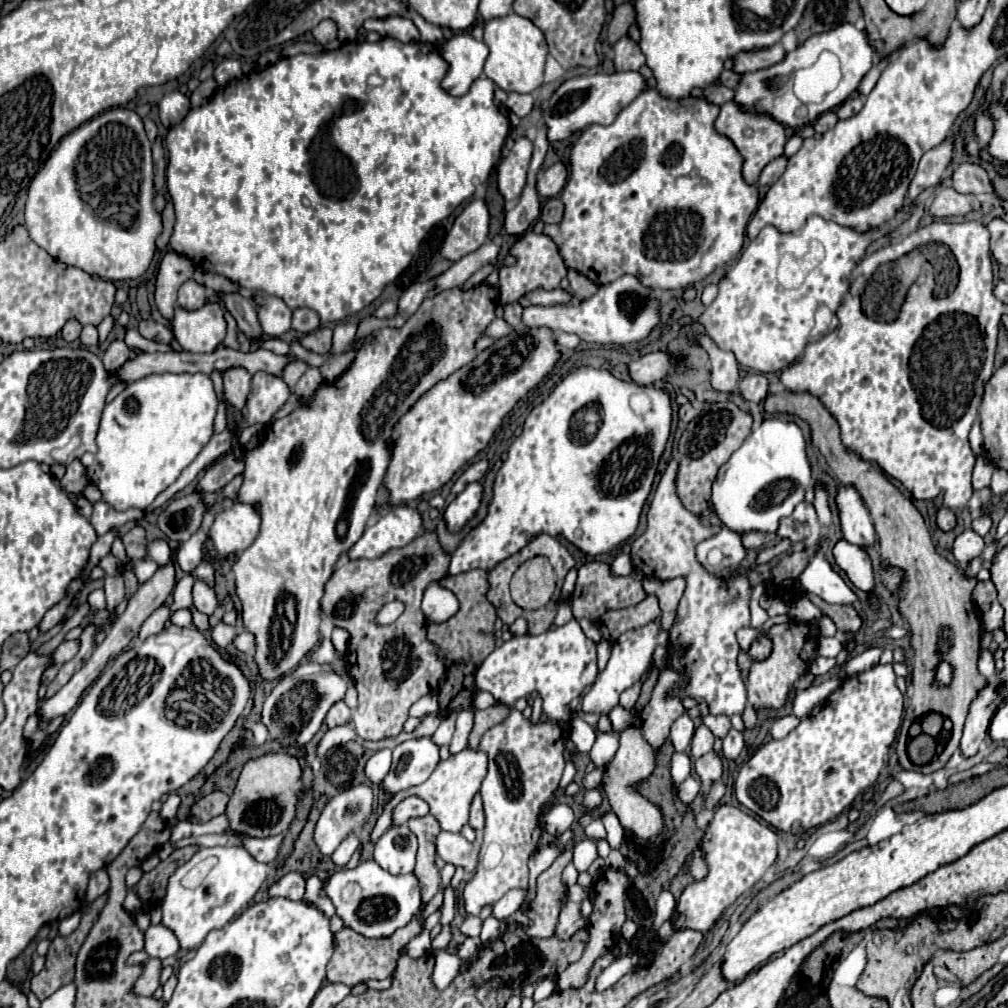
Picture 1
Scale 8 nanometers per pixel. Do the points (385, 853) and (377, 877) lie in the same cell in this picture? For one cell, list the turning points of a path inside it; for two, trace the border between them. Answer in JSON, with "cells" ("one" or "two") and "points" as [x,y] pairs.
{"cells":"two","points":[[374,860],[383,870],[387,870],[387,872],[394,875],[414,873]]}

